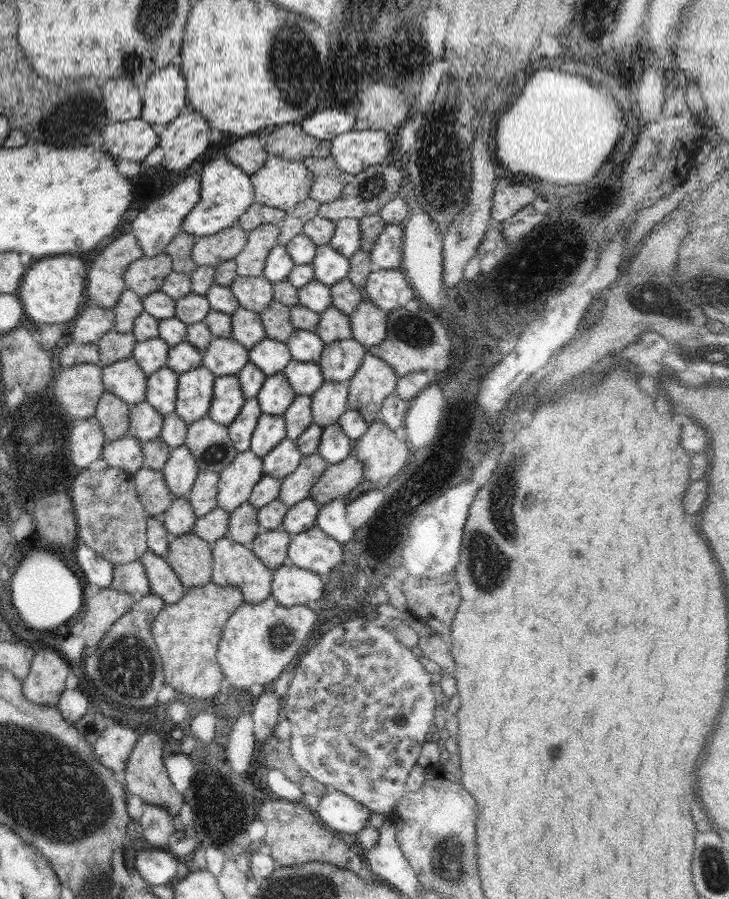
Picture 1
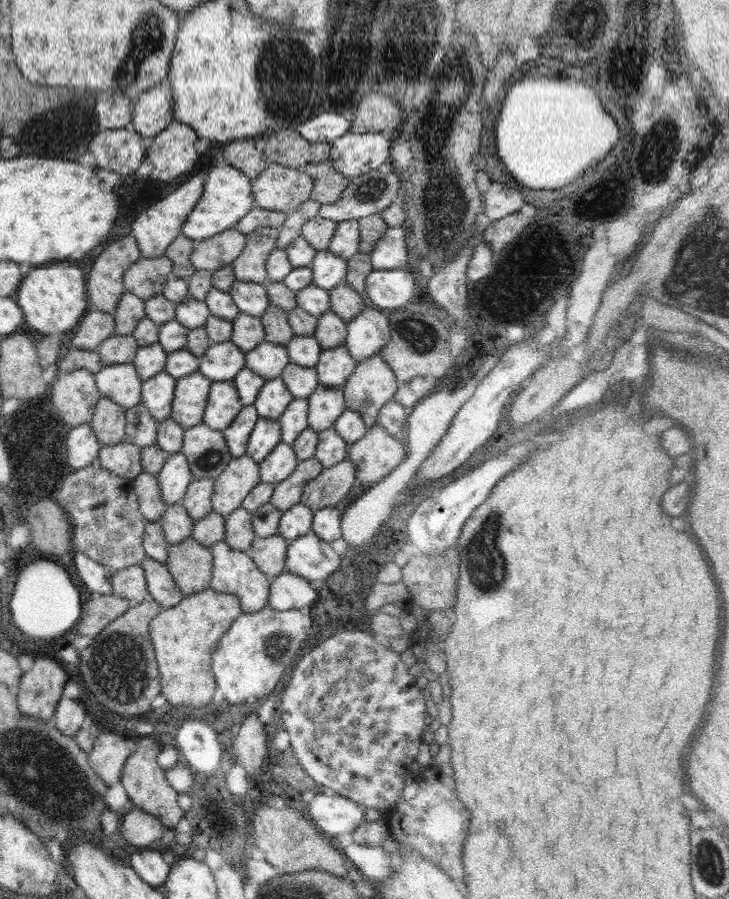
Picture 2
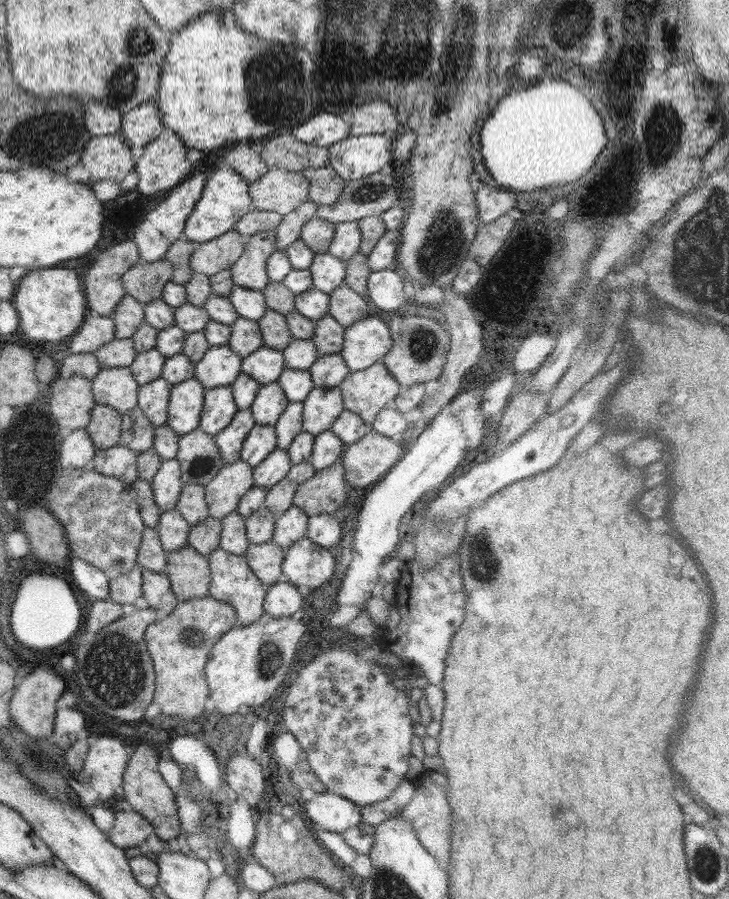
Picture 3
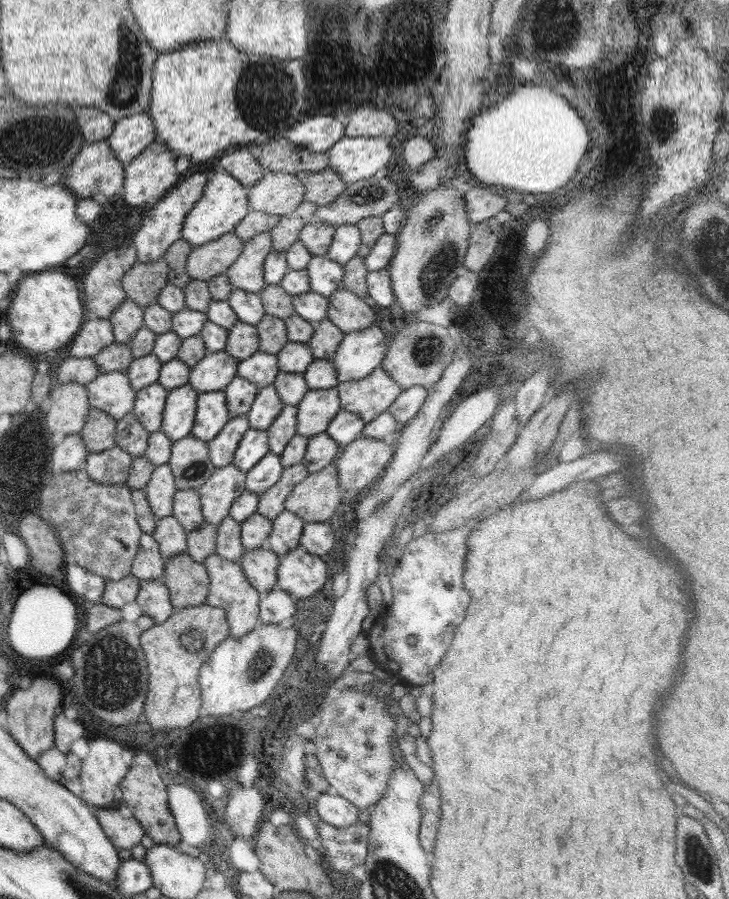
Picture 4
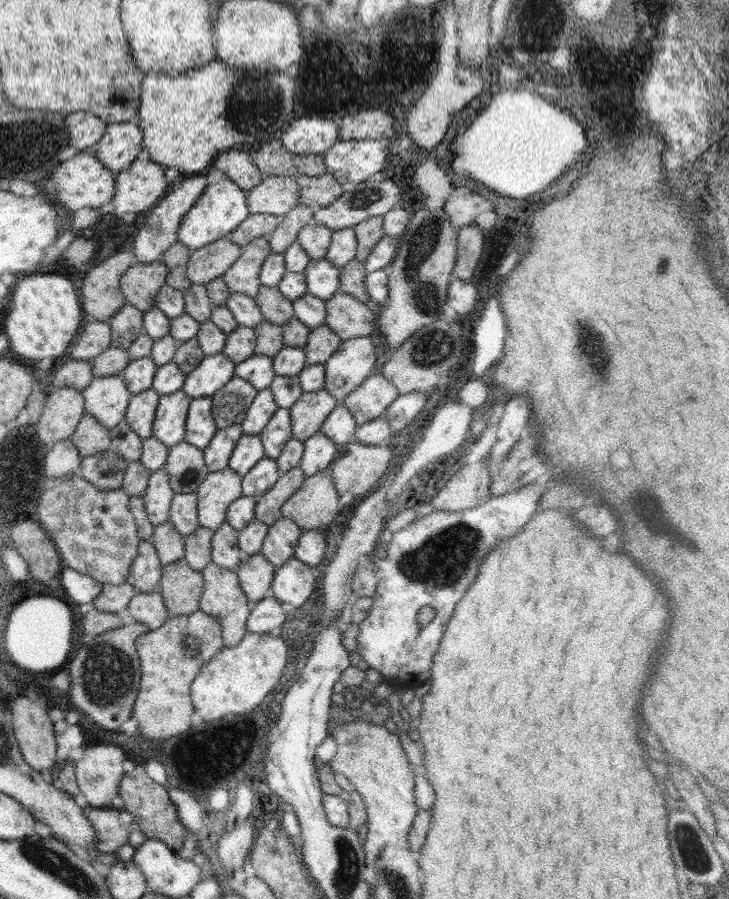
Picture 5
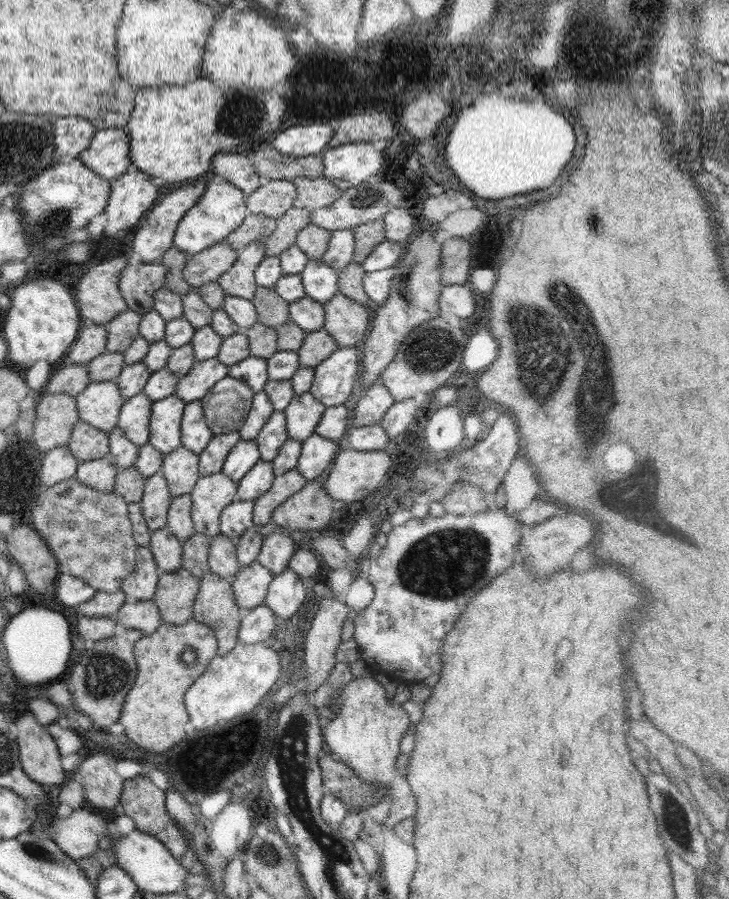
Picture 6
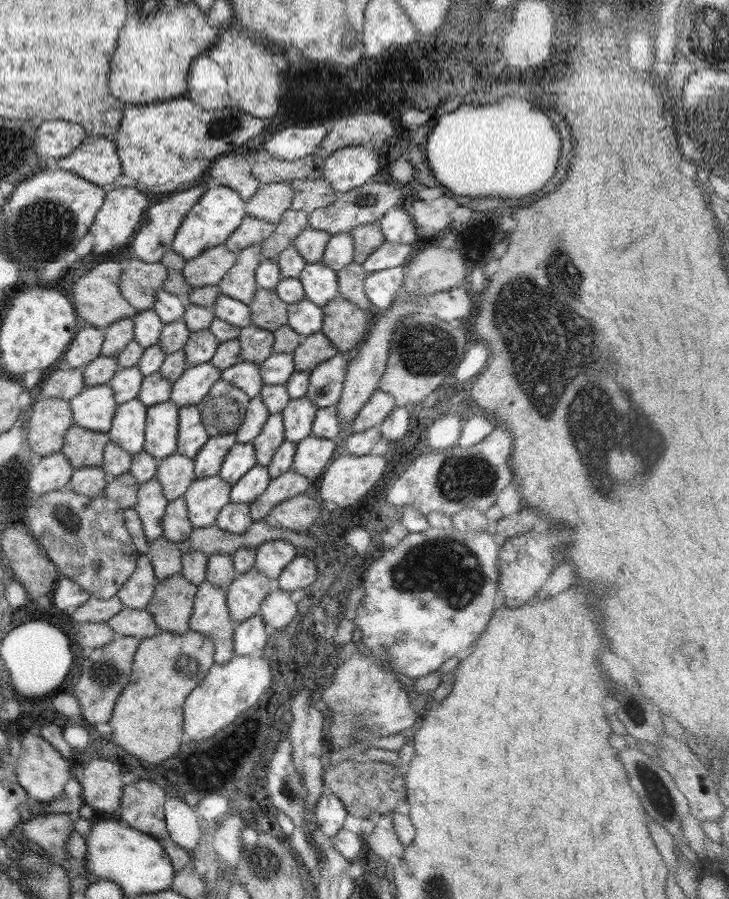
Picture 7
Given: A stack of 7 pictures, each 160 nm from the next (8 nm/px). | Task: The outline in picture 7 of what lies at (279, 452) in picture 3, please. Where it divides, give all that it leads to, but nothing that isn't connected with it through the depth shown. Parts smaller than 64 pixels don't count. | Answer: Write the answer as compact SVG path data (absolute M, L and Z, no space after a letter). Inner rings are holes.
M256 463L236 484L231 486L230 503L251 503L268 488L270 473L267 466Z

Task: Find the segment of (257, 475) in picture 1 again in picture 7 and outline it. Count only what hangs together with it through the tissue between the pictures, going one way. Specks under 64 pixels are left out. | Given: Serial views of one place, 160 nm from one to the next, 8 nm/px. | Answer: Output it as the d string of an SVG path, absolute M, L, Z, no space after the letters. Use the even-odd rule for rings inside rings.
M218 475L195 478L190 483L183 498L194 529L215 524L220 509L230 503L231 486Z

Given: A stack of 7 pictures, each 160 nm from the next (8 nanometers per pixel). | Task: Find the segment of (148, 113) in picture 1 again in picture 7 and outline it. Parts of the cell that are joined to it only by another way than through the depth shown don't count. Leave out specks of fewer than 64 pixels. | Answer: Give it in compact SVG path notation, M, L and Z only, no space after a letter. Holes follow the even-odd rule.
M87 136L68 156L58 159L57 165L100 186L123 173L116 145L104 136Z

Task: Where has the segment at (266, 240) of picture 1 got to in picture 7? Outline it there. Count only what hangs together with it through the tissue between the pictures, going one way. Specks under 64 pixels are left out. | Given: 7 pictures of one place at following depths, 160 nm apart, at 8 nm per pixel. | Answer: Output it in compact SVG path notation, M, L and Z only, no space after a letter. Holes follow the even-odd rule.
M260 244L242 249L237 255L234 266L219 282L219 292L249 305L259 288L255 274L263 259Z

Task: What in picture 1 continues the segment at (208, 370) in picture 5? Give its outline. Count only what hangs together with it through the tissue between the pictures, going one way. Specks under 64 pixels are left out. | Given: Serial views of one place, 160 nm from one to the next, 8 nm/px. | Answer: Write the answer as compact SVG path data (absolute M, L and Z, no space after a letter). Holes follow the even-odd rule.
M214 338L203 353L202 365L214 377L237 375L249 362L249 351L232 338Z

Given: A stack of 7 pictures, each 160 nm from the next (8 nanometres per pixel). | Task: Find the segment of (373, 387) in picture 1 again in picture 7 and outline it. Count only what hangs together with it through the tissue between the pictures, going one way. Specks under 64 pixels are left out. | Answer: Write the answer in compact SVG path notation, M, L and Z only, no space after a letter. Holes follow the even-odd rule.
M380 389L375 390L370 396L370 400L360 409L353 420L353 432L362 432L368 428L379 427L394 408L395 401L391 394Z

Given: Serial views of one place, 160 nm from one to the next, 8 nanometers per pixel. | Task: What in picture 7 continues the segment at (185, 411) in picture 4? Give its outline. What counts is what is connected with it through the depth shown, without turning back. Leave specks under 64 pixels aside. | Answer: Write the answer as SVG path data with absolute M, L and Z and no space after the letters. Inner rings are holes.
M170 400L148 407L144 450L157 460L177 452L179 407Z

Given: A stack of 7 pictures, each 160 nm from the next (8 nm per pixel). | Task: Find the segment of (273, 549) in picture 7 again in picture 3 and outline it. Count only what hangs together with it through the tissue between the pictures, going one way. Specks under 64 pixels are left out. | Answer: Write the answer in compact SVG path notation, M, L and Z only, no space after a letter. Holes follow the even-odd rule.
M297 506L276 516L272 541L285 550L297 540L307 536L309 516Z

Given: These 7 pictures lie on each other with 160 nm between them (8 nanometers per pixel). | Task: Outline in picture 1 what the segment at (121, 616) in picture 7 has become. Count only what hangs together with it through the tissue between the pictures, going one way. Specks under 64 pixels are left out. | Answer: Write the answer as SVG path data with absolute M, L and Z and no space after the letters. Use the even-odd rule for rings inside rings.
M148 549L141 556L140 562L144 565L152 594L162 598L167 605L182 598L186 590L164 557Z

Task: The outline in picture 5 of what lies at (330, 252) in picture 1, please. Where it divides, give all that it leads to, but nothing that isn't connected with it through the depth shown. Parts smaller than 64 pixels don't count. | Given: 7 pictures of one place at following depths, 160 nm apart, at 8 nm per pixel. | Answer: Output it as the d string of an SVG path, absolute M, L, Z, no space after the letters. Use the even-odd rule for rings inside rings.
M325 258L310 259L303 273L305 274L307 292L316 298L327 301L332 298L335 292L339 291L340 269Z

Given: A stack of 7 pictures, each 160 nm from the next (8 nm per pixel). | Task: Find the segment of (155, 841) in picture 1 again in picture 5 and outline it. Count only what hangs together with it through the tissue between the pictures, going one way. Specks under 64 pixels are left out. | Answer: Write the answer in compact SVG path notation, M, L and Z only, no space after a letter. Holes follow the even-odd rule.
M83 804L86 819L96 831L96 851L115 853L118 848L128 844L133 827L126 829L119 822L119 811L115 808L98 808Z

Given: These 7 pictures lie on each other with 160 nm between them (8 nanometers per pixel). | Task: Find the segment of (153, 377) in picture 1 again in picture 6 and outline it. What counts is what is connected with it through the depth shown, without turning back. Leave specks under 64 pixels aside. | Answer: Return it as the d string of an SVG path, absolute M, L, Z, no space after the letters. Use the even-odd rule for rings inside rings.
M142 392L124 400L120 408L117 427L138 447L148 443L152 404L153 401Z

